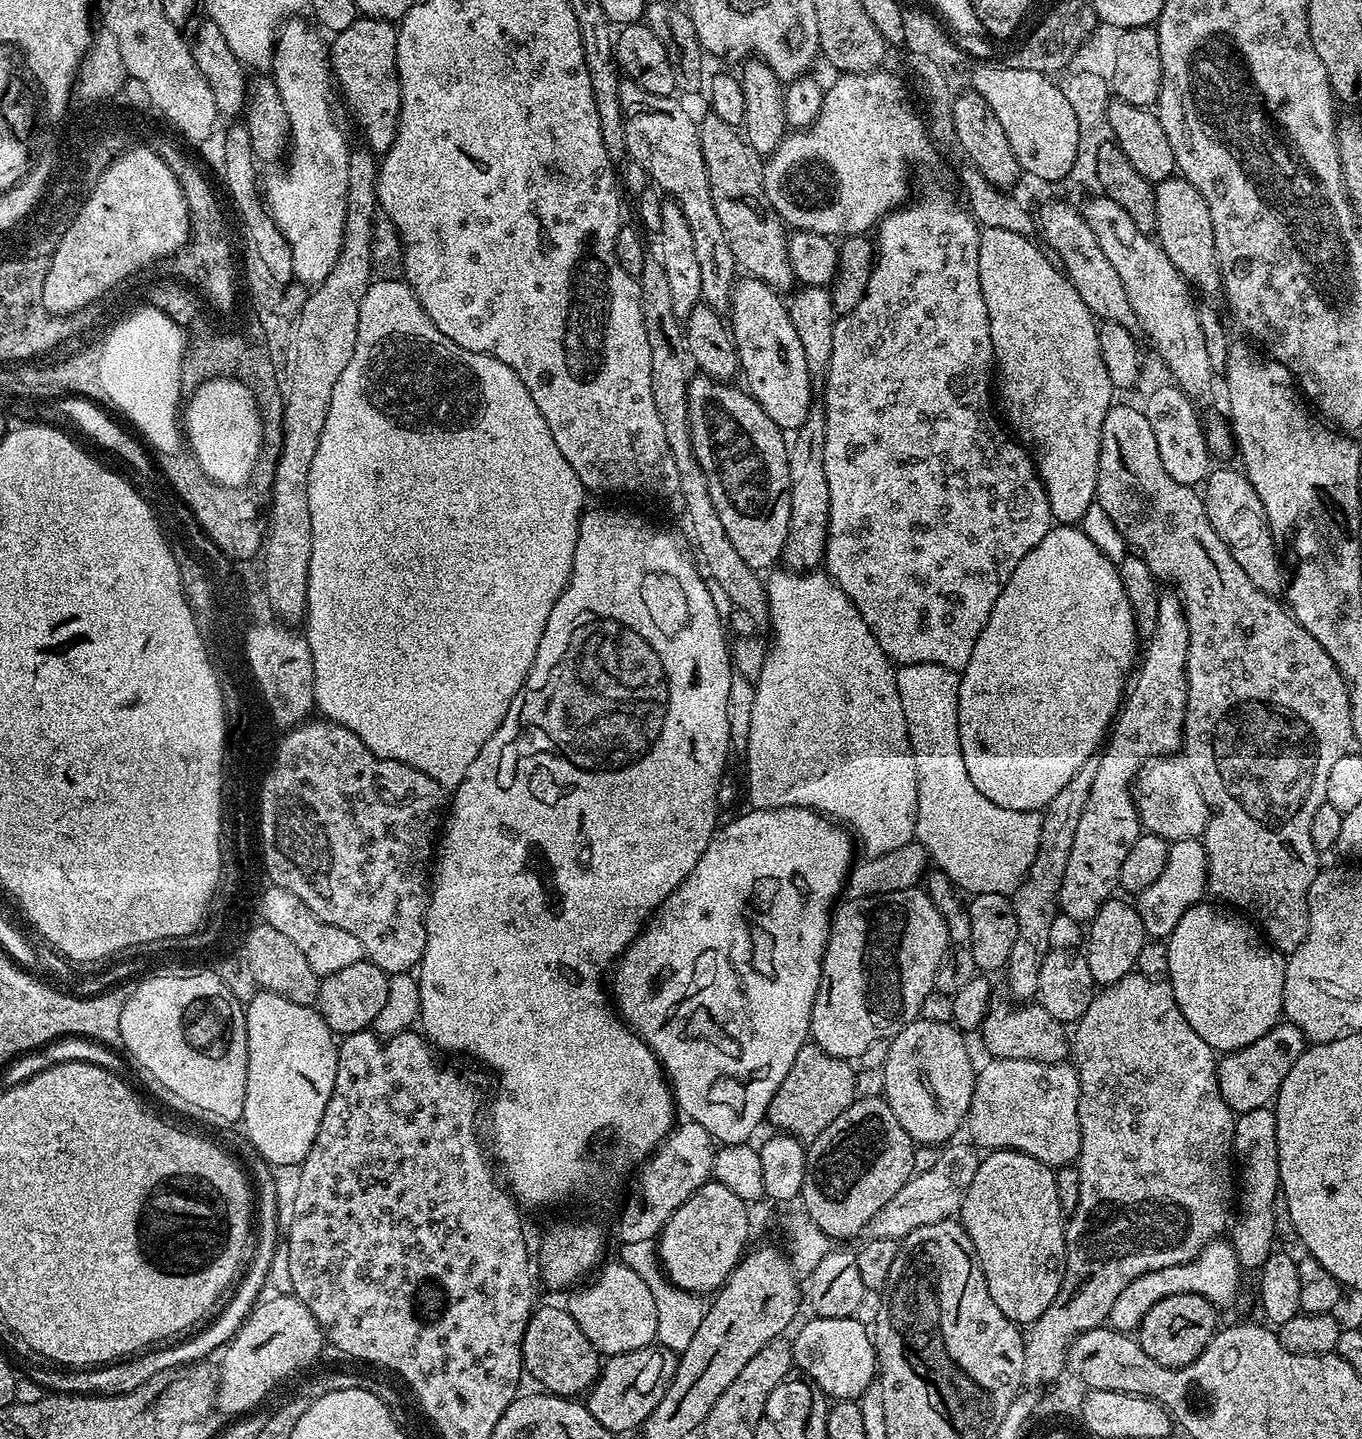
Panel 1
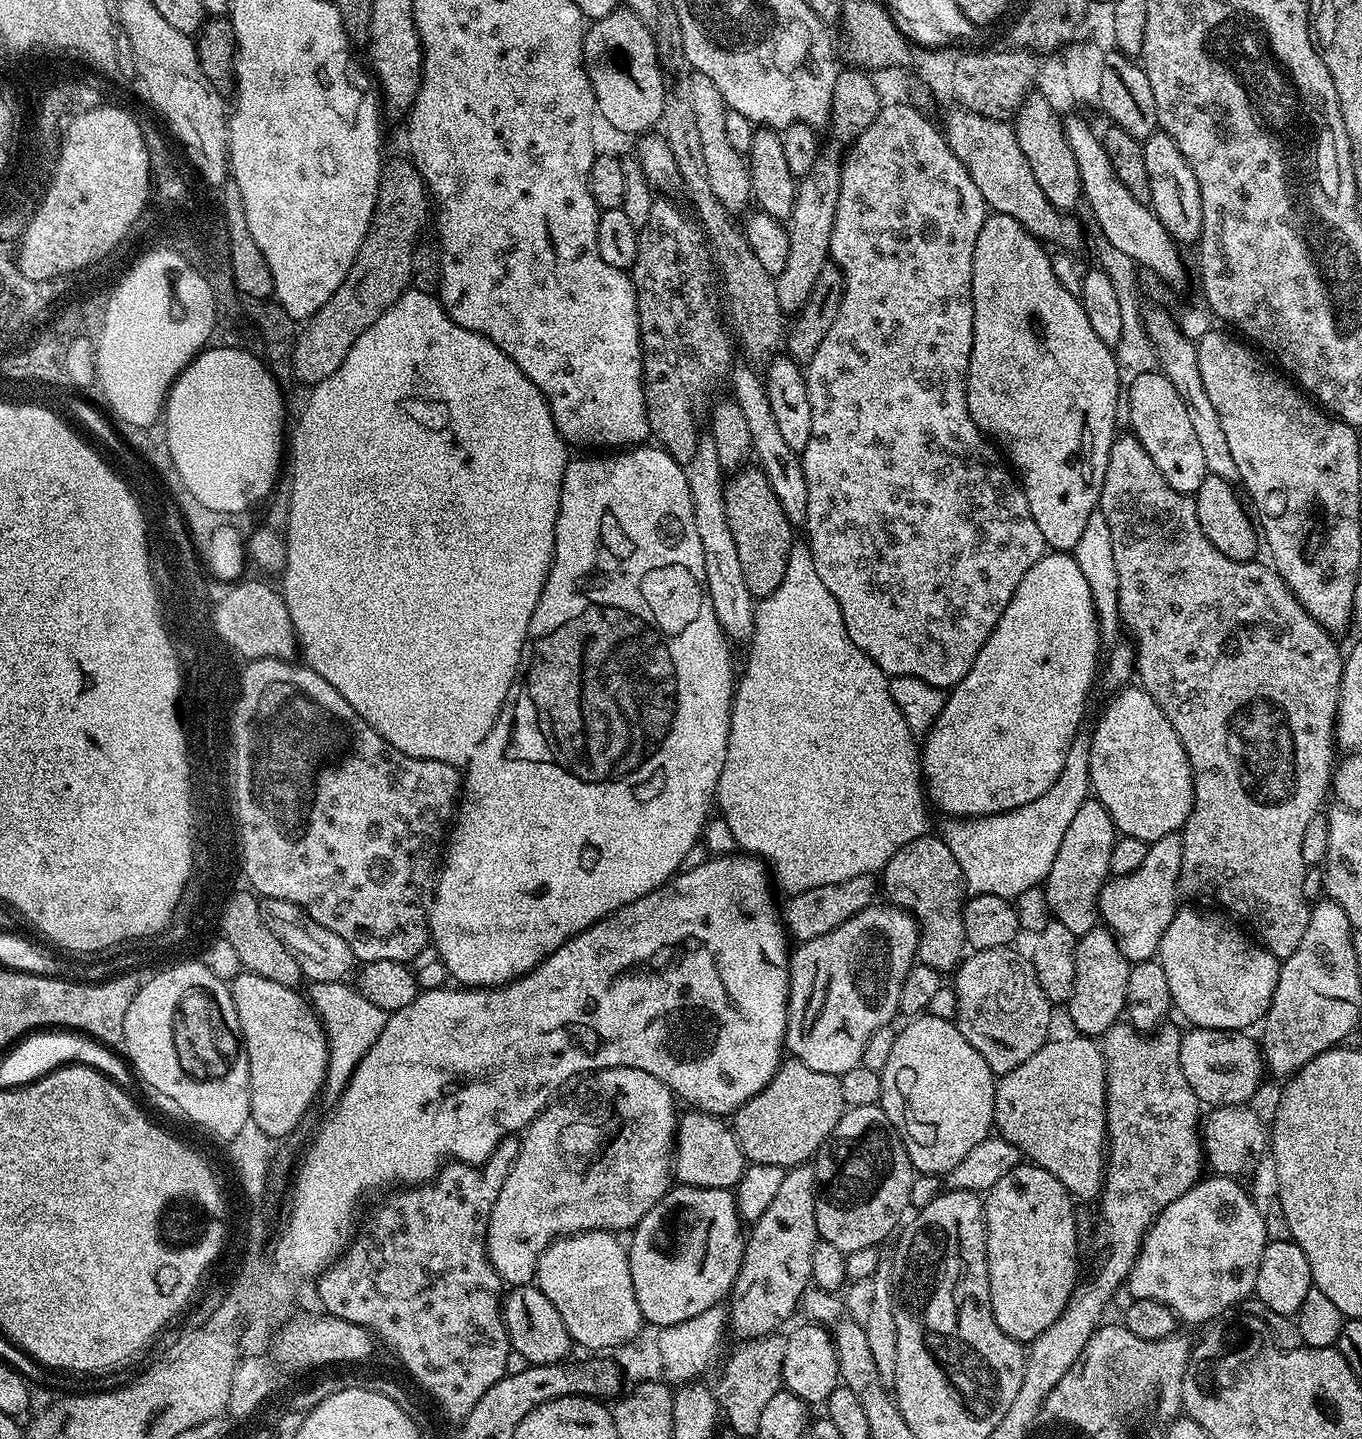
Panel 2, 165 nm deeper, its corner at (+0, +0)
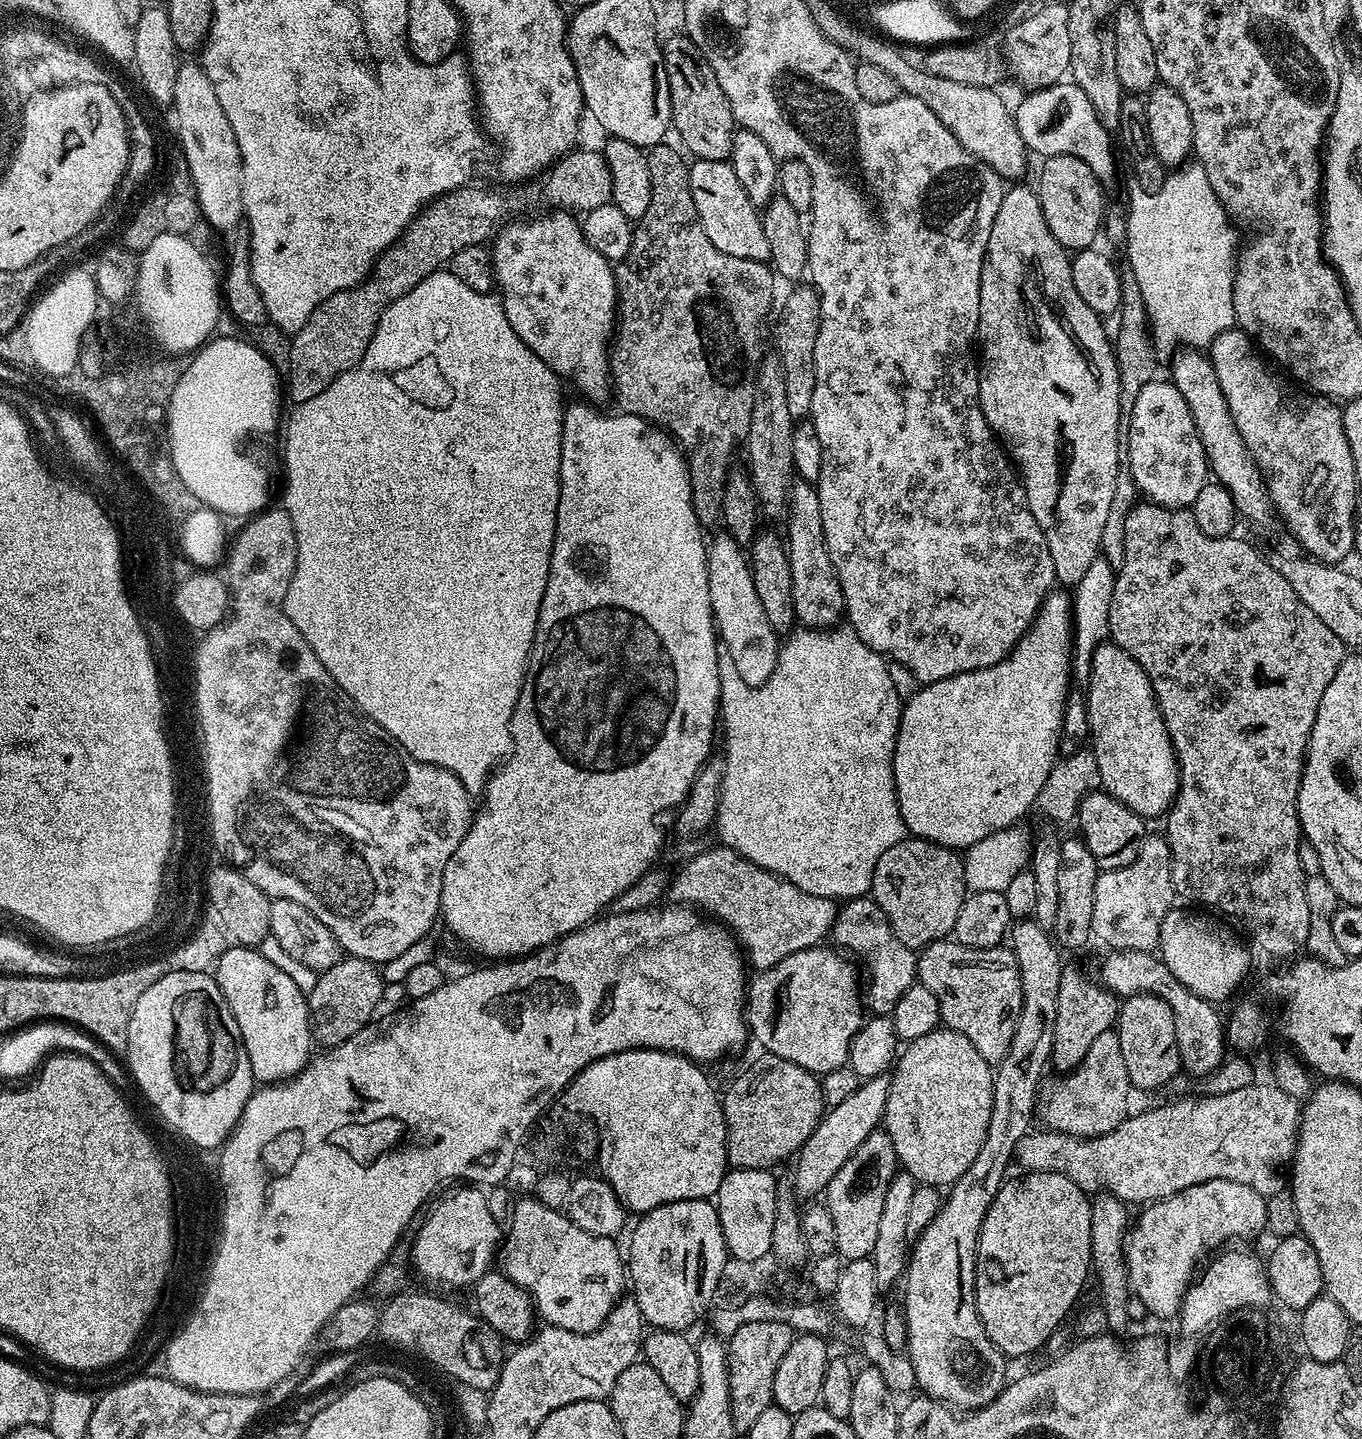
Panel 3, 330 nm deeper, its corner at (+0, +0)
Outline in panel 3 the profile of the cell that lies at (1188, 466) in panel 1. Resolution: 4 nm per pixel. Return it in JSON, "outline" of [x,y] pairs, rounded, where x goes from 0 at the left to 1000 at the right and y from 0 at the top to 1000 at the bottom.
{"outline":[[[848,263],[836,272],[830,286],[827,289],[827,302],[829,304],[830,326],[835,343],[855,353],[872,353],[877,346],[880,346],[880,341],[888,336],[888,326],[884,311],[880,304],[880,299],[877,296],[877,290],[874,288],[874,282],[871,282],[871,277],[868,277],[865,268],[862,268],[860,263]]]}

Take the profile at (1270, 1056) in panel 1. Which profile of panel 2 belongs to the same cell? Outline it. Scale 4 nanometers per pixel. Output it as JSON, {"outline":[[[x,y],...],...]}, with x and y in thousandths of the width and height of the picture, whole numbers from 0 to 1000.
{"outline":[[[875,714],[866,721],[868,746],[874,752],[874,757],[882,768],[890,770],[913,769],[925,756],[925,747],[929,747],[928,735],[924,725],[916,721],[916,716],[901,717],[888,714]]]}

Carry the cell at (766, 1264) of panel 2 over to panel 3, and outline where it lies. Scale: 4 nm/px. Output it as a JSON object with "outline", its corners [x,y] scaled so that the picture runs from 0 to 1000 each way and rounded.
{"outline":[[[651,747],[643,748],[641,751],[634,751],[631,756],[627,757],[627,760],[624,760],[624,763],[620,763],[619,766],[615,766],[615,769],[608,770],[606,772],[604,777],[598,785],[598,788],[595,788],[595,791],[592,791],[592,794],[583,804],[583,808],[584,808],[583,825],[585,832],[596,831],[593,833],[599,833],[601,828],[603,830],[607,826],[609,821],[612,819],[612,816],[615,816],[615,813],[618,813],[618,810],[621,810],[621,808],[627,802],[627,799],[630,799],[630,796],[633,796],[633,794],[636,794],[636,791],[639,791],[639,788],[647,783],[651,771],[651,763],[653,760],[653,748]]]}

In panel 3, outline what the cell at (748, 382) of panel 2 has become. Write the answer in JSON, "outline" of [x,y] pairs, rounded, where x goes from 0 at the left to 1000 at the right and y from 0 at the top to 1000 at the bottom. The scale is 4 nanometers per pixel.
{"outline":[[[587,332],[582,333],[581,338],[579,341],[579,352],[577,362],[579,361],[579,372],[577,380],[580,391],[580,407],[581,408],[581,420],[584,425],[585,432],[592,436],[610,437],[617,433],[620,427],[620,413],[615,399],[612,396],[612,391],[609,391],[609,385],[606,379],[606,374],[604,371],[604,352],[601,352],[601,343],[594,334]]]}

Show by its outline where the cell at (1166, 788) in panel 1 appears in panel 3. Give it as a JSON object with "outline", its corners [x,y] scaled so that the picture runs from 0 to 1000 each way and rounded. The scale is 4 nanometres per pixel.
{"outline":[[[811,446],[803,452],[802,468],[800,468],[797,477],[800,517],[802,516],[800,522],[805,525],[810,550],[837,568],[854,568],[863,557],[866,548],[866,530],[863,529],[863,522],[841,466],[838,466],[833,457],[824,452],[824,449]]]}

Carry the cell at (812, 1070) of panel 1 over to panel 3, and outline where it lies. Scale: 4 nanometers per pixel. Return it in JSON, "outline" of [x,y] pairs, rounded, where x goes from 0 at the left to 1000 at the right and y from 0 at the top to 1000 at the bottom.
{"outline":[[[558,732],[532,759],[531,757],[530,767],[535,786],[535,808],[537,812],[564,813],[578,803],[584,804],[606,772],[600,746],[563,732]]]}

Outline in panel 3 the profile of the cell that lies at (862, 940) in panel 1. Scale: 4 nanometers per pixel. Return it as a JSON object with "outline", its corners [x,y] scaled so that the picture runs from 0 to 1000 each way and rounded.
{"outline":[[[600,657],[593,659],[592,660],[586,660],[586,663],[580,663],[577,666],[574,666],[574,669],[569,670],[568,673],[562,673],[555,679],[551,679],[551,683],[548,687],[548,708],[549,710],[549,716],[551,722],[556,723],[559,726],[560,730],[565,734],[570,734],[571,735],[577,735],[577,738],[583,738],[586,741],[589,741],[593,745],[604,746],[609,744],[615,744],[620,741],[623,739],[623,728],[627,721],[627,719],[631,714],[633,711],[633,705],[631,706],[631,700],[633,703],[633,684],[628,682],[629,671],[619,661],[615,660],[613,658]]]}

